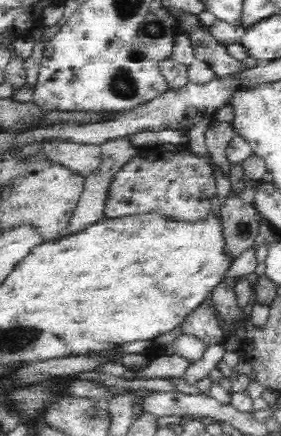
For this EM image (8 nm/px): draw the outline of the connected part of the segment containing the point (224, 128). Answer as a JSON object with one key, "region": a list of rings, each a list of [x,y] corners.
{"region":[[[229,122],[214,123],[205,132],[205,143],[212,163],[227,178],[230,176],[231,163],[227,161],[225,150],[236,135],[235,129],[232,128],[232,124]]]}

